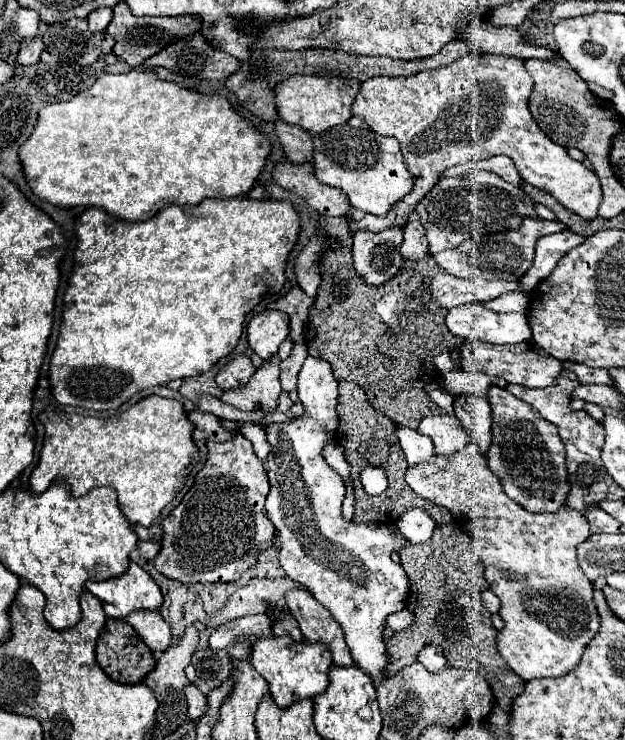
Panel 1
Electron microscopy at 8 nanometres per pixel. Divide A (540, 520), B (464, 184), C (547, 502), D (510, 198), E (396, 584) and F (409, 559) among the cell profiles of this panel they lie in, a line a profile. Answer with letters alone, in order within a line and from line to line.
A
B D
C
E
F

